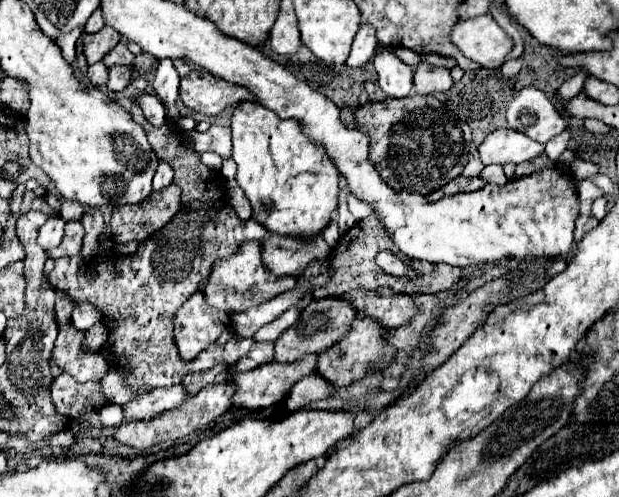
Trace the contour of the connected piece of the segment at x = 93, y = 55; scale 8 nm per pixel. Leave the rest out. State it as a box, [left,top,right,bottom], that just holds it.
[83,27,119,65]

